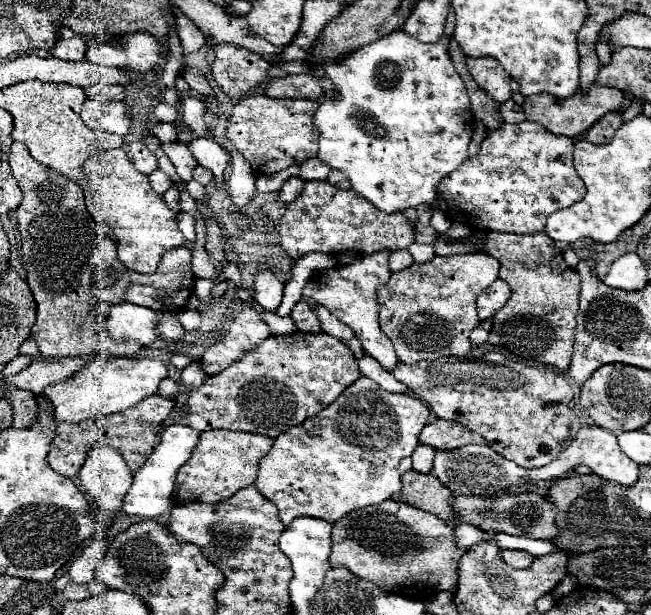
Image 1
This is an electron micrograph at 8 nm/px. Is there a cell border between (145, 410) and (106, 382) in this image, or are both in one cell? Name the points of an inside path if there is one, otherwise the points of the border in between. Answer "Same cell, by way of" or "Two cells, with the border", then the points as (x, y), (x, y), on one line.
Two cells, with the border (68, 421), (70, 423), (81, 423), (86, 419), (100, 418), (101, 416), (125, 411), (130, 407), (135, 407), (145, 398), (157, 394)

